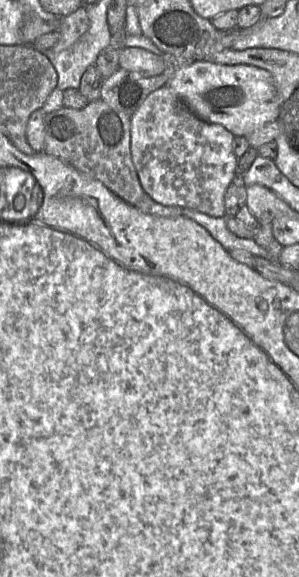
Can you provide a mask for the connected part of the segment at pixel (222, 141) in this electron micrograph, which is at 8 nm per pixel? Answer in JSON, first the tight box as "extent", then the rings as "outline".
{"extent":[131,85,238,217],"outline":[[[168,85],[150,93],[131,118],[131,156],[134,167],[137,171],[138,178],[144,191],[149,194],[155,201],[165,206],[179,206],[189,208],[212,217],[226,217],[224,196],[227,188],[237,179],[238,158],[233,152],[233,141],[235,135],[219,124],[213,124],[201,119],[193,113],[172,91]]]}

